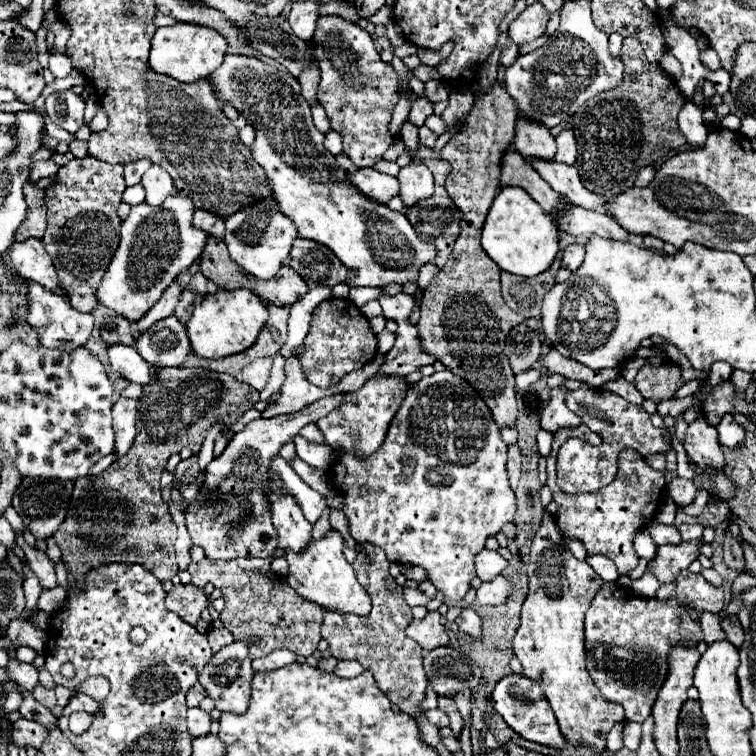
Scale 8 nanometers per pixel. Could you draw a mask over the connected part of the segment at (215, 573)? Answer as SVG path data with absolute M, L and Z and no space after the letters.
M276 548L268 558L236 558L232 562L212 562L204 558L188 566L194 586L204 588L212 582L222 590L226 604L220 612L220 620L224 628L232 632L234 640L248 642L252 658L266 656L276 648L286 648L298 656L312 656L322 640L322 610L318 606L308 606L308 602L300 602L288 582L272 572L272 560L282 556L284 550Z

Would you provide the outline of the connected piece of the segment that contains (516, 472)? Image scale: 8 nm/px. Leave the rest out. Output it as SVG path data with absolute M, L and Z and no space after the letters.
M518 444L508 448L508 478L510 478L510 488L516 490L518 480L520 480L520 466L522 466L522 454Z

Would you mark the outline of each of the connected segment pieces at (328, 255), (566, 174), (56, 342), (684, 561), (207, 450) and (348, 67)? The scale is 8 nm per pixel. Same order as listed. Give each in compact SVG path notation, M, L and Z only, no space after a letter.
M306 238L294 240L290 256L290 268L294 268L310 288L334 288L338 284L338 270L344 270L332 250L320 246L318 242L308 242Z
M530 162L534 168L538 168L540 176L558 192L558 194L564 194L572 204L576 206L582 206L582 208L590 208L594 212L602 212L602 214L608 214L604 210L604 198L602 196L596 196L592 194L590 190L586 190L576 174L576 168L574 166L564 166L564 164L558 164L558 162Z
M28 280L26 286L28 286L28 316L26 316L26 320L36 330L40 346L44 346L44 348L62 348L62 350L68 350L68 352L84 346L86 340L90 338L92 330L94 330L92 314L82 314L82 312L74 310L64 296L52 294L36 282Z
M696 538L690 542L680 544L664 544L658 548L658 556L654 560L654 574L660 580L660 584L670 584L676 580L676 574L684 568L688 568L698 556L700 556L700 544L704 540Z
M217 422L211 426L210 430L208 430L208 434L198 454L198 464L201 469L206 468L207 464L209 464L213 460L214 458L213 449L216 435L217 433L219 433L219 431L222 431L224 428L227 427L228 426L225 424Z
M320 16L316 26L316 56L322 78L318 102L324 106L332 130L342 134L346 156L358 166L372 166L390 146L390 118L400 98L400 82L392 64L384 64L366 30L340 16Z

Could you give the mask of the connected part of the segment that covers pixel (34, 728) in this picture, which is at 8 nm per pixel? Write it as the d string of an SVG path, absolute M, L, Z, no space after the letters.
M20 718L18 722L14 722L14 728L12 728L12 742L18 746L18 748L24 748L24 746L32 746L36 750L40 750L44 738L48 736L48 730L34 722L34 720L26 720L26 718Z

